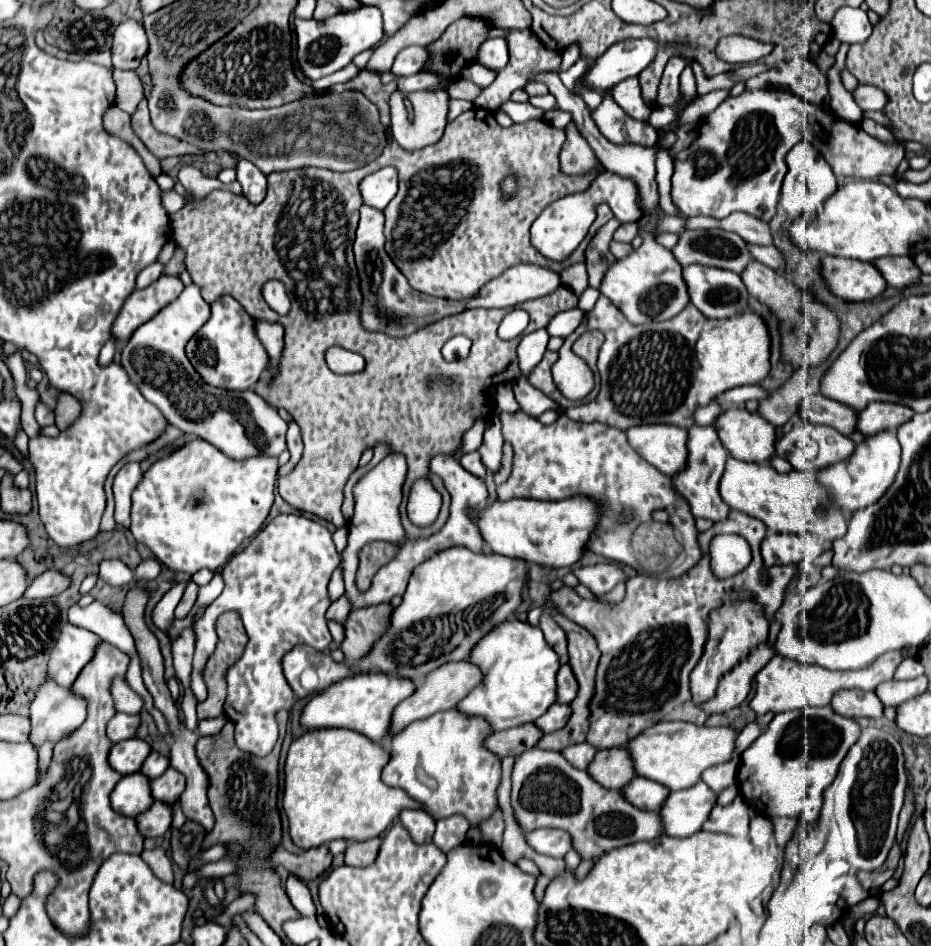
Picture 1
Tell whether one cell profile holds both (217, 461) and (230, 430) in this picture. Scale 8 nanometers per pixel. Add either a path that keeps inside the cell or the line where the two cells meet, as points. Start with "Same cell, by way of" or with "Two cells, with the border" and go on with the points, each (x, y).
Two cells, with the border (193, 438), (210, 442), (214, 447), (217, 447), (221, 452), (229, 456), (229, 458), (234, 458), (235, 460), (244, 460), (251, 456), (263, 455)

